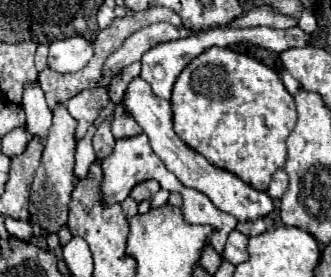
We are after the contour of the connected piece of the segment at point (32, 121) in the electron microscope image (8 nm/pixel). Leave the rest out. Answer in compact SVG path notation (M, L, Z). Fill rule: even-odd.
M26 84L22 108L26 112L26 130L30 136L44 140L48 136L48 128L52 124L52 110L44 100L44 92L38 84Z

